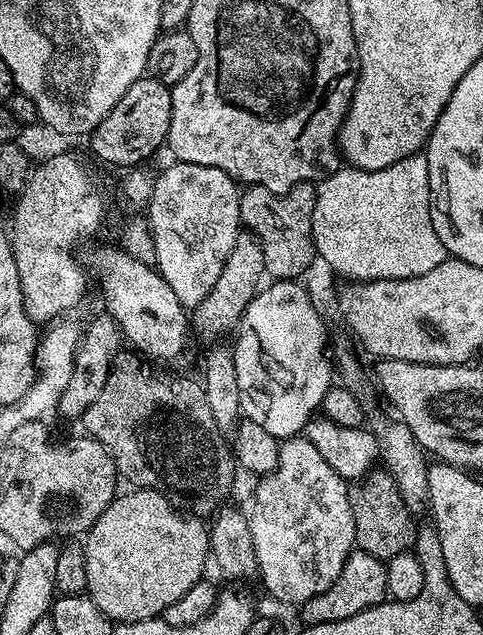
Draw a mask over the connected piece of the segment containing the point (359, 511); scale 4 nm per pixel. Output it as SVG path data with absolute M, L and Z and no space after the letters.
M385 468L371 469L361 481L351 484L348 492L354 520L354 544L357 548L376 559L388 562L413 546L415 518L411 517L408 507L404 507L404 499L400 497L392 475Z

